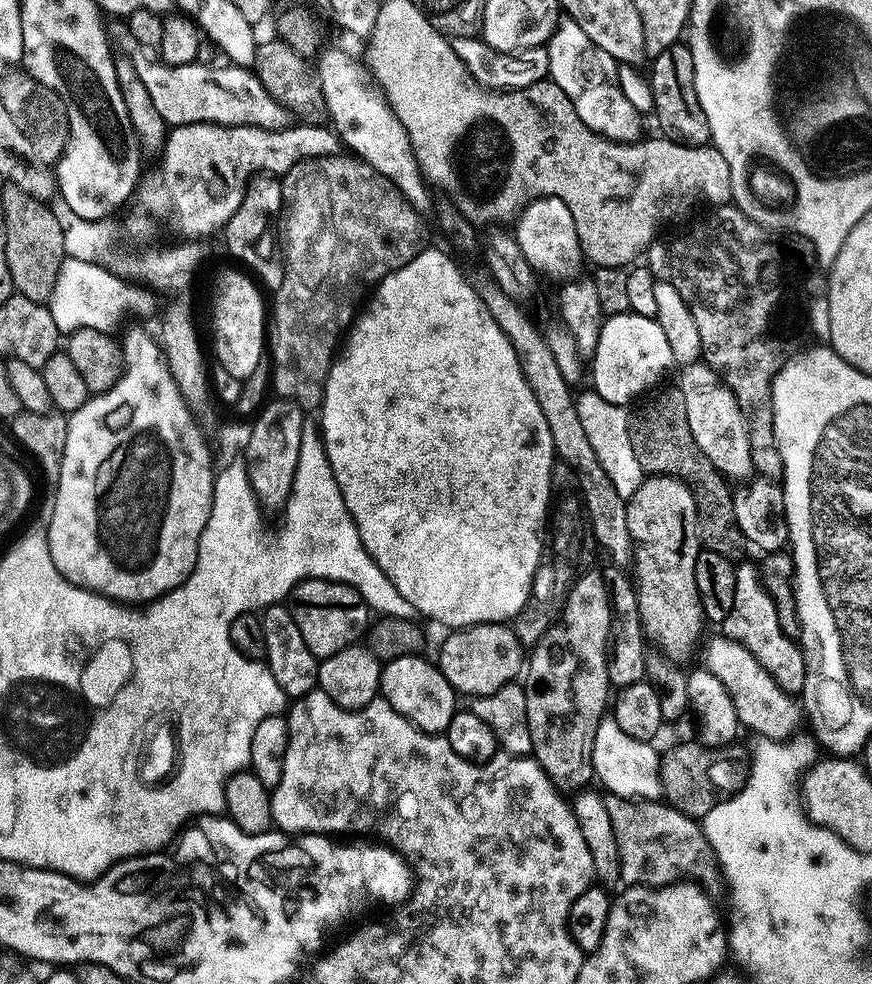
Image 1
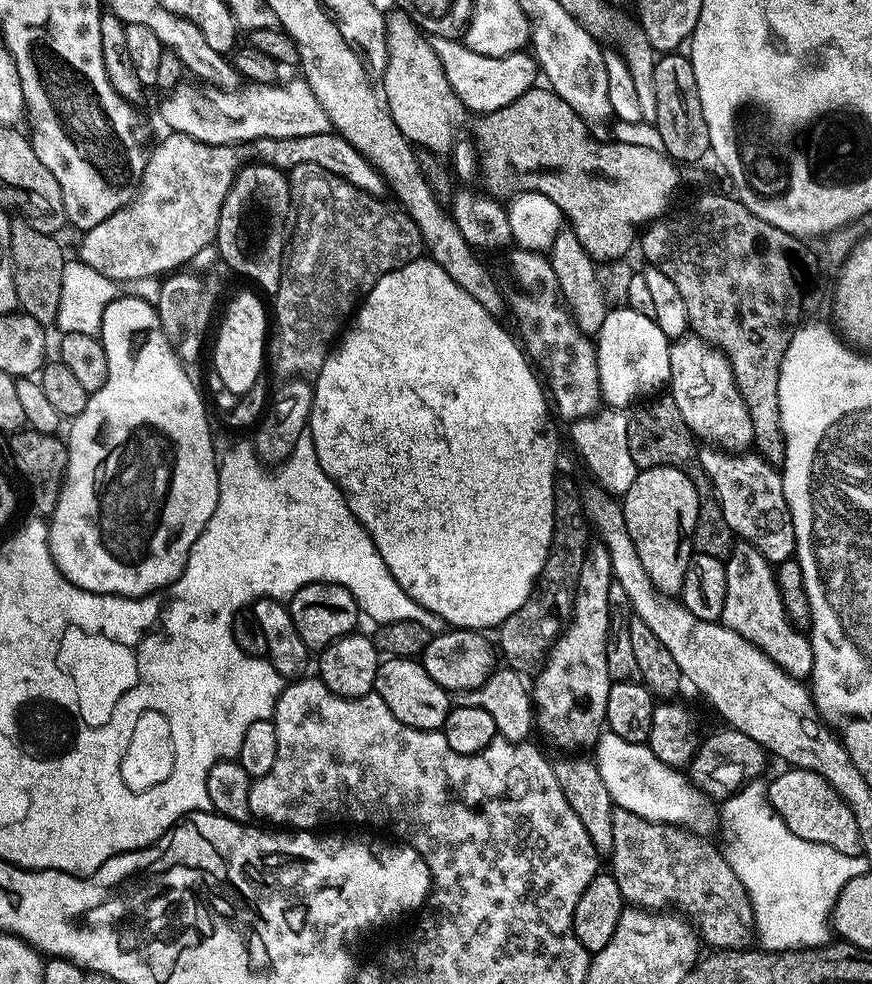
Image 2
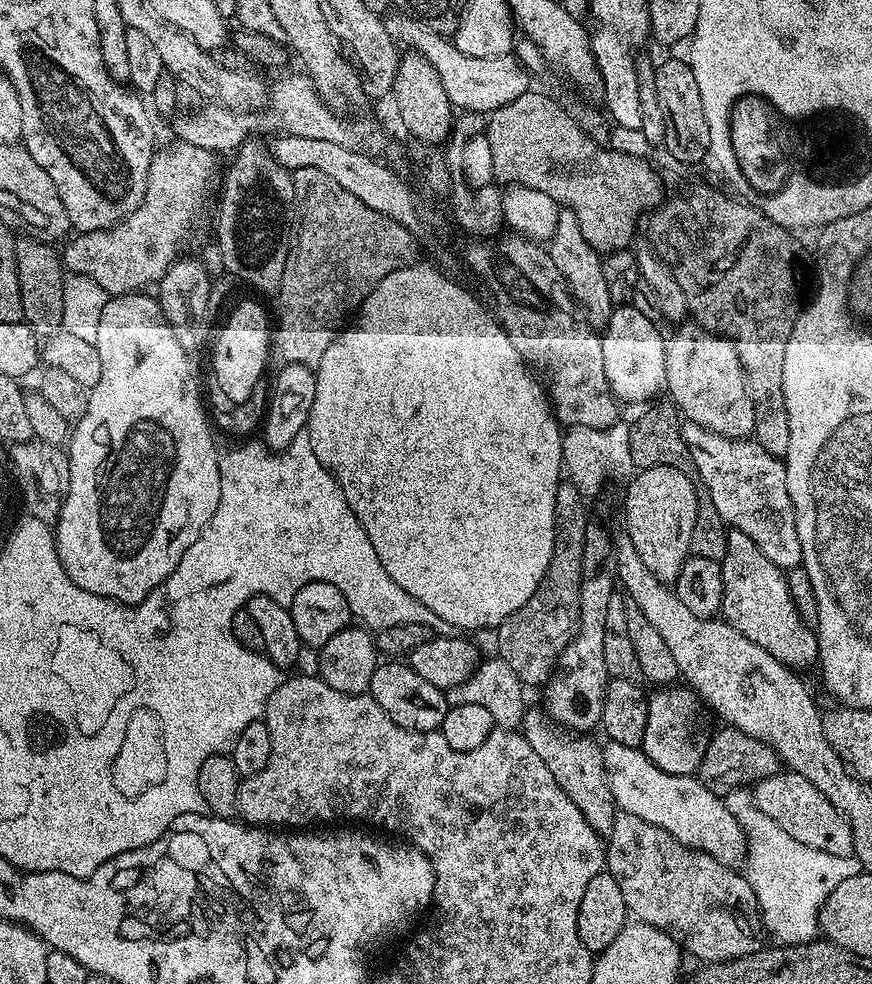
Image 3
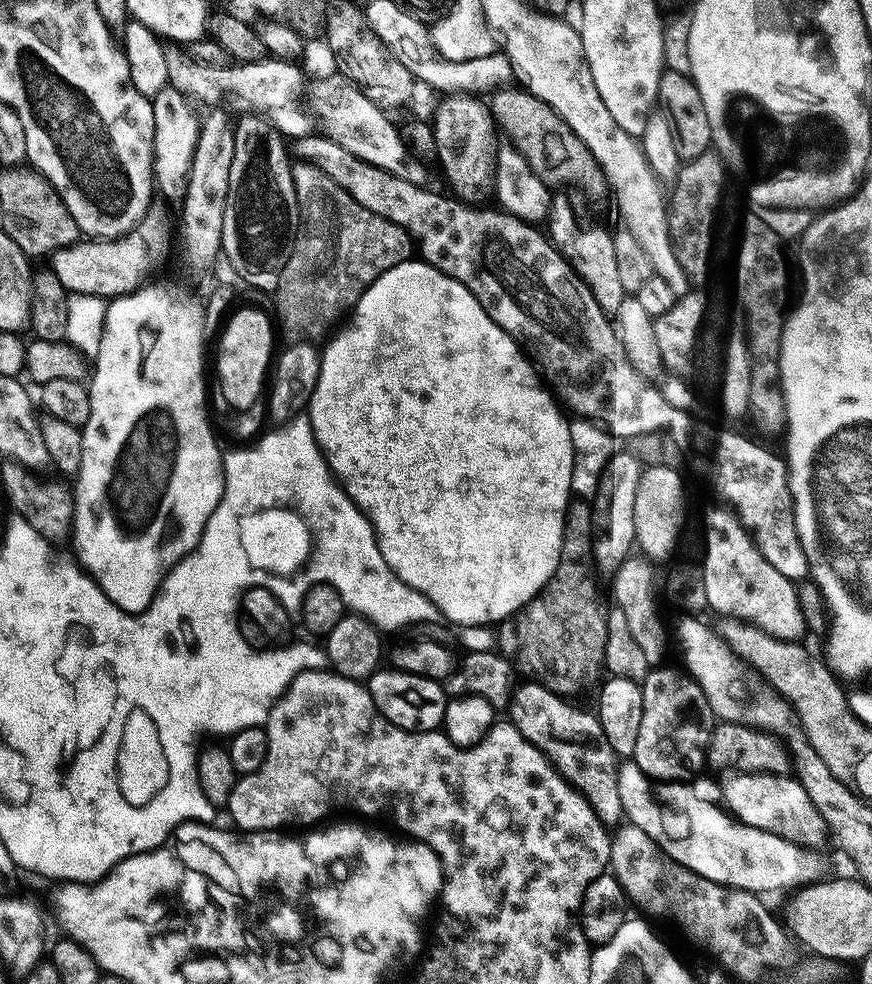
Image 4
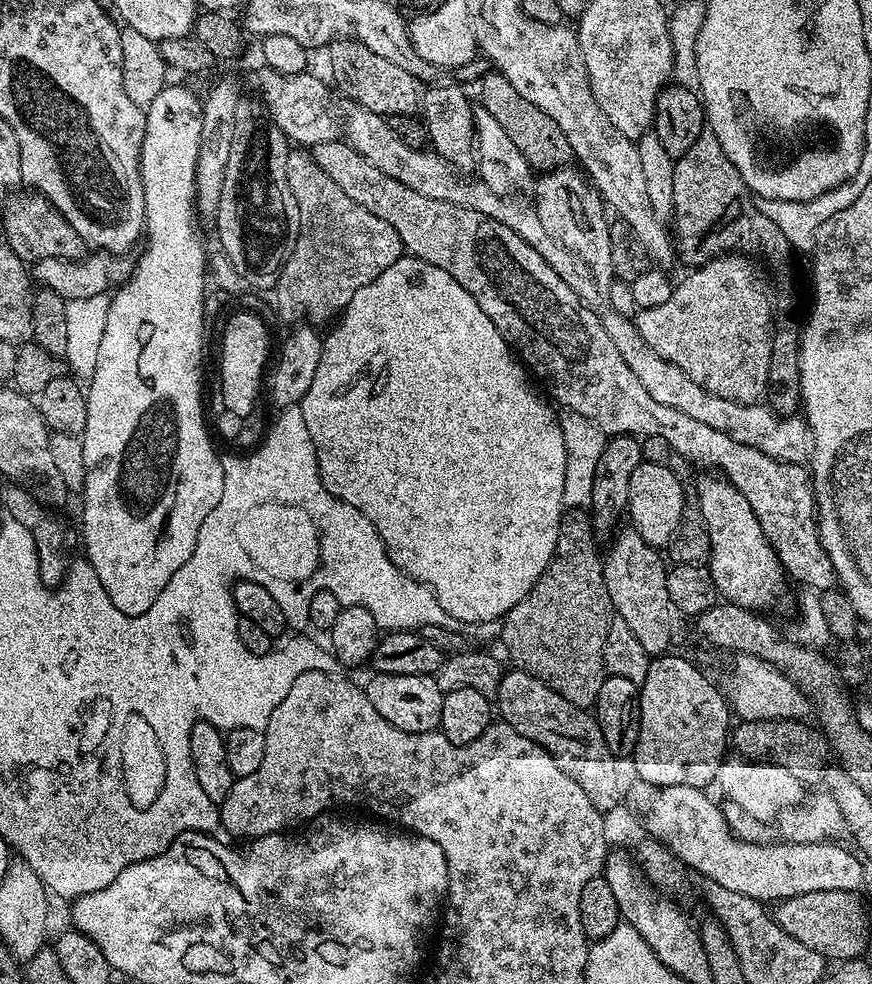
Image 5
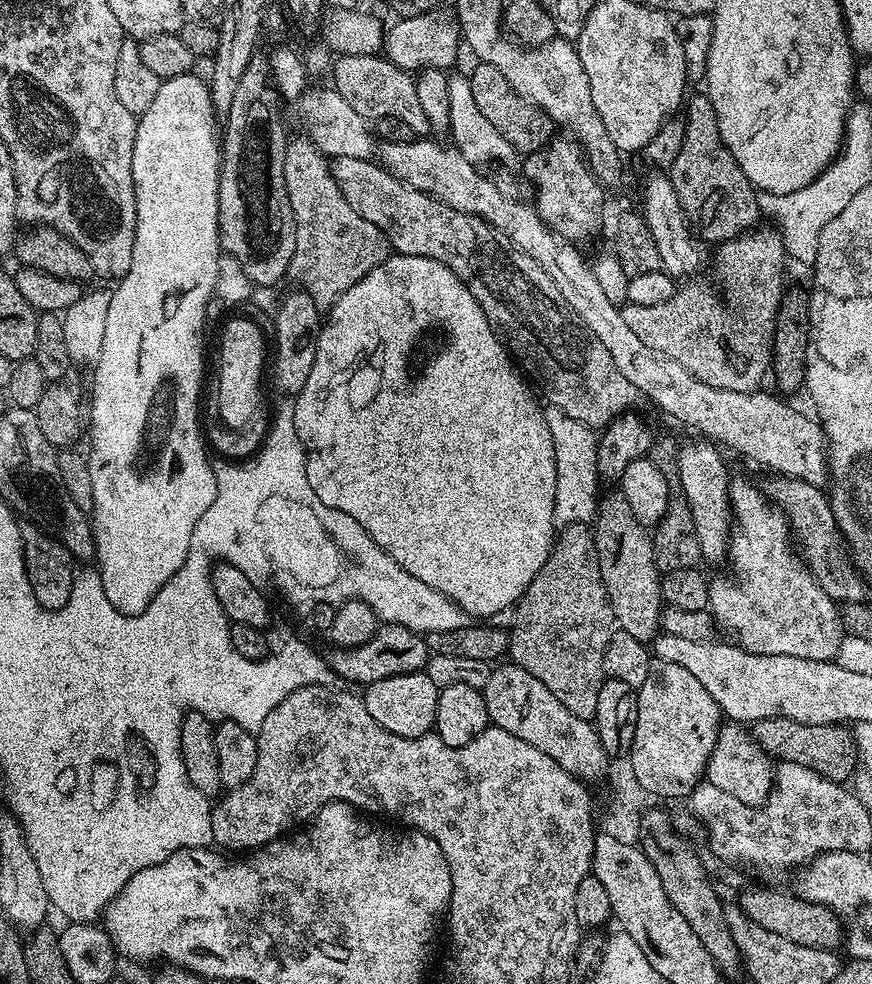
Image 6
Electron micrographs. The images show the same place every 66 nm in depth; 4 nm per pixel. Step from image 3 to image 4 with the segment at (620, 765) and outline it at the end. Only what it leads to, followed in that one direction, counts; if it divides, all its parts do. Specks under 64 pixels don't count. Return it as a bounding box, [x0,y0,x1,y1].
[616,762,820,894]

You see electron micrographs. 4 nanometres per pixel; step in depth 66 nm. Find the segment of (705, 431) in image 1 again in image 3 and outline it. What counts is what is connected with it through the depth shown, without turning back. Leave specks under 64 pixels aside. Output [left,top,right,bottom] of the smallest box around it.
[665,322,758,438]

